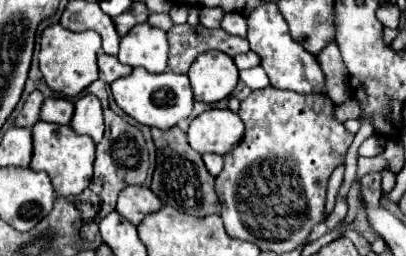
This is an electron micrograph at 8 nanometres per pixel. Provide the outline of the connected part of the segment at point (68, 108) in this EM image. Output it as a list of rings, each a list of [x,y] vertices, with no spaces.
[[[46,98],[40,110],[40,120],[54,124],[70,124],[74,114],[74,104],[66,98]]]

